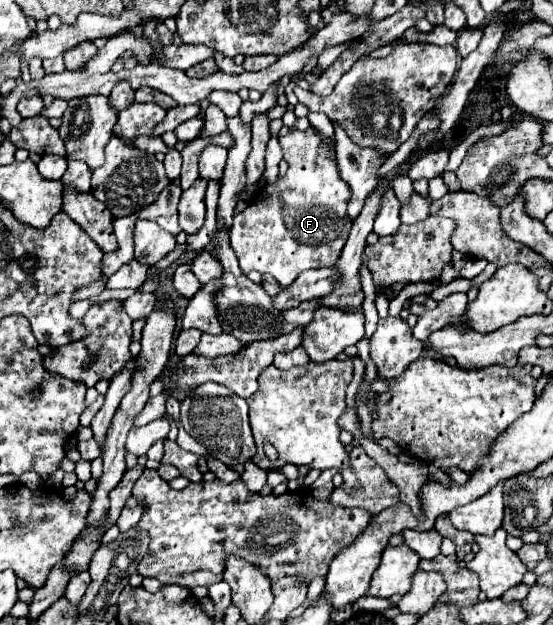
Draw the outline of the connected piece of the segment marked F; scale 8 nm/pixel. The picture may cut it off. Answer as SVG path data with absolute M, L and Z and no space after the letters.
M309 127L307 131L291 131L289 135L279 137L279 145L285 151L285 161L289 163L289 169L273 185L267 185L259 193L259 197L249 203L245 211L235 215L231 247L245 275L249 271L269 273L277 279L281 287L289 287L297 279L297 275L307 269L321 269L335 265L353 221L347 215L349 187L345 185L345 181L341 181L337 161L333 155L333 141L321 137L315 127Z

